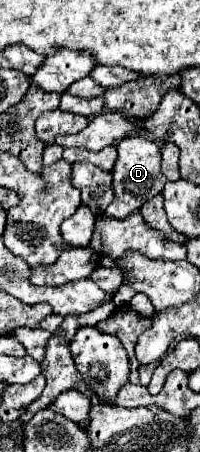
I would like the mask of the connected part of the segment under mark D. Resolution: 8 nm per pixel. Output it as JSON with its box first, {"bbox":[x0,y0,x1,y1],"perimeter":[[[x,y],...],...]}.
{"bbox":[104,136,166,220],"perimeter":[[[132,136],[132,138],[120,140],[116,148],[118,148],[118,160],[112,170],[116,196],[104,214],[120,220],[132,214],[134,210],[142,208],[142,204],[154,198],[156,194],[160,194],[166,184],[166,176],[160,172],[160,146],[156,142],[140,138],[140,136]]]}

